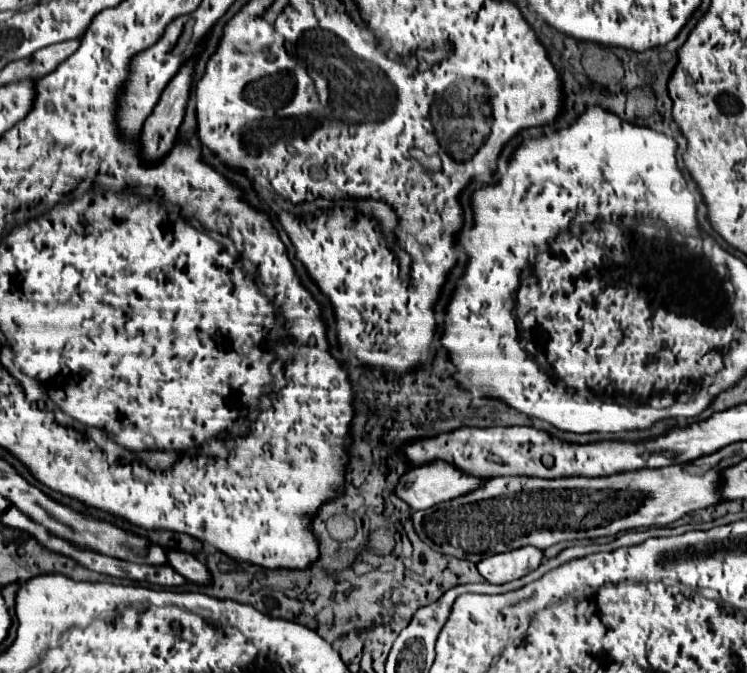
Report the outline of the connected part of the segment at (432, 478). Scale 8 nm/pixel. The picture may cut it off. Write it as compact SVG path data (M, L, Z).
M431 461L431 463L409 469L399 479L399 485L395 491L397 491L397 497L401 497L405 503L409 503L411 509L417 511L417 509L429 509L429 507L443 503L443 501L449 501L449 499L457 499L457 495L469 495L469 491L475 491L485 481L487 481L485 477L469 475L447 461Z

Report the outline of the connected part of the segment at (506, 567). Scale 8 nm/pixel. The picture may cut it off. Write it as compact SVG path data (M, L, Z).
M521 547L515 551L491 555L491 557L483 559L477 565L477 569L489 583L501 585L501 583L509 583L509 581L515 581L515 579L527 575L529 571L537 569L541 565L541 561L543 561L541 549Z

